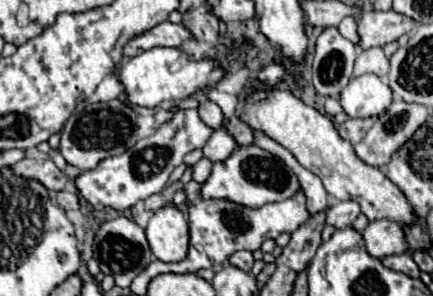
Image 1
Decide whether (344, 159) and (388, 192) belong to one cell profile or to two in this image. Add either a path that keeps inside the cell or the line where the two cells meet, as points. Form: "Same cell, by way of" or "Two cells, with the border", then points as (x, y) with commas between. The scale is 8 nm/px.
Same cell, by way of (366, 180)

